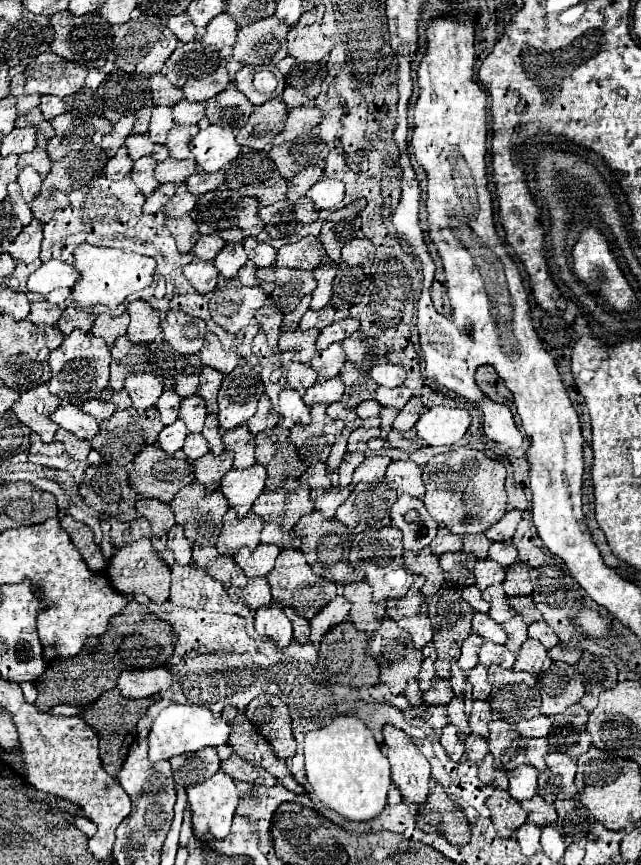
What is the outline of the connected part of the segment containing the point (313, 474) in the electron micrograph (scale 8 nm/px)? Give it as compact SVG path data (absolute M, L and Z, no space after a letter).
M318 463L318 465L310 465L304 475L300 477L302 485L310 485L312 489L314 487L324 487L328 489L330 487L330 479L328 479L328 467L326 463Z

